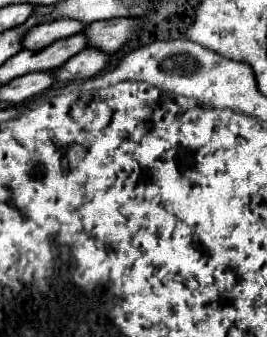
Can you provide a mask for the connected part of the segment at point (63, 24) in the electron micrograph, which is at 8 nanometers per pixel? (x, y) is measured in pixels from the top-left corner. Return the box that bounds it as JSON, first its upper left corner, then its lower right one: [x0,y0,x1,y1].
[23,19,87,51]

